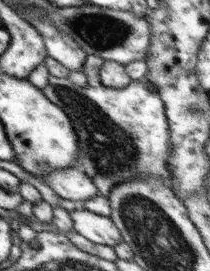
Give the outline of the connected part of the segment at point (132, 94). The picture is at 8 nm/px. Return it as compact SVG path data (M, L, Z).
M50 75L48 86L42 89L46 98L64 110L68 114L68 118L72 120L72 128L76 130L75 134L79 141L79 150L76 154L78 163L75 167L94 182L94 186L98 188L98 195L108 198L110 190L116 184L130 182L136 178L148 178L148 176L158 178L177 194L176 181L174 181L172 169L168 167L168 156L171 155L172 148L164 103L160 99L158 91L154 90L150 83L148 79L141 79L117 89L91 81L88 86L80 88L70 82L69 78L57 78Z

